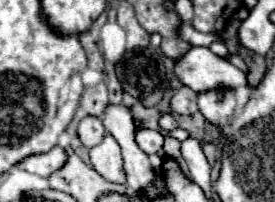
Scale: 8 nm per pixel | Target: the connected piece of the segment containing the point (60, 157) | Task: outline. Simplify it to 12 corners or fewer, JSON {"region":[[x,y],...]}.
{"region":[[62,146],[30,156],[16,168],[50,178],[68,154]]}

